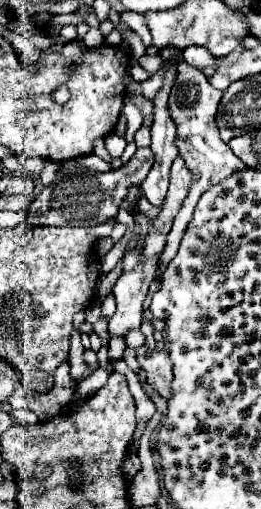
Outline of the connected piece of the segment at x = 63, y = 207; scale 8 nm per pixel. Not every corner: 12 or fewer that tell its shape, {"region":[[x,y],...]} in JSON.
{"region":[[150,148],[102,174],[62,162],[30,204],[32,226],[86,226],[118,214]]}

